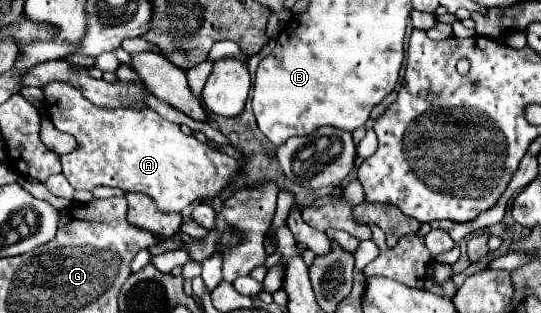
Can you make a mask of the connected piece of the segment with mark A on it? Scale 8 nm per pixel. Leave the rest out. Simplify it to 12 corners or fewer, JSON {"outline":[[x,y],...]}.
{"outline":[[43,93],[75,189],[107,185],[181,211],[215,199],[241,161],[149,107]]}

